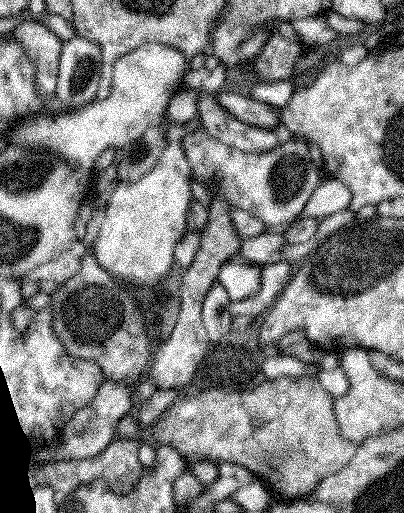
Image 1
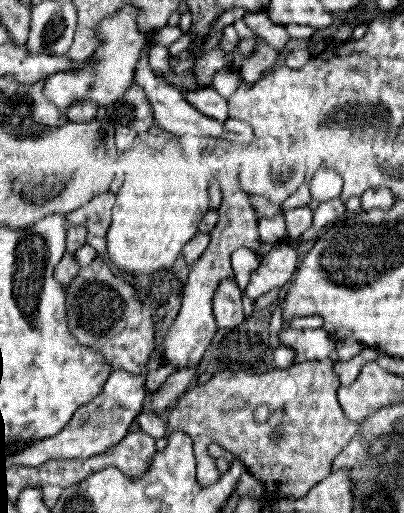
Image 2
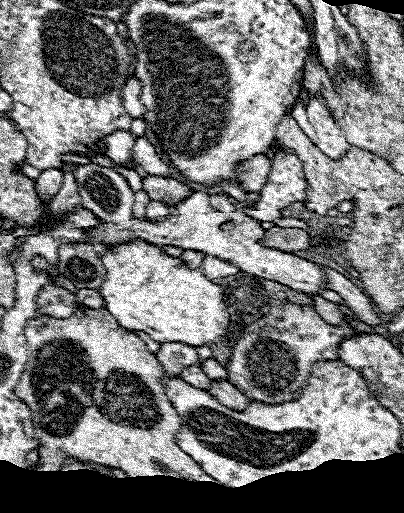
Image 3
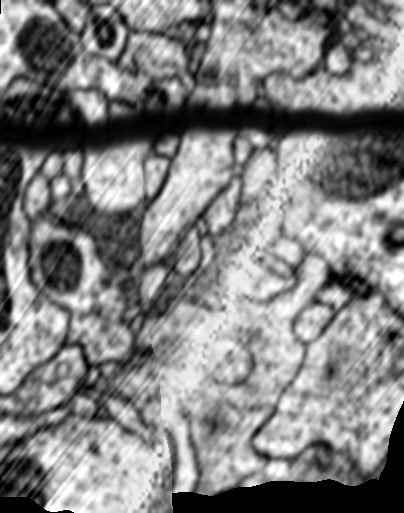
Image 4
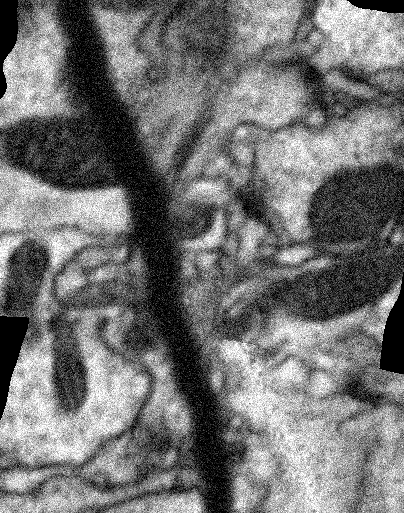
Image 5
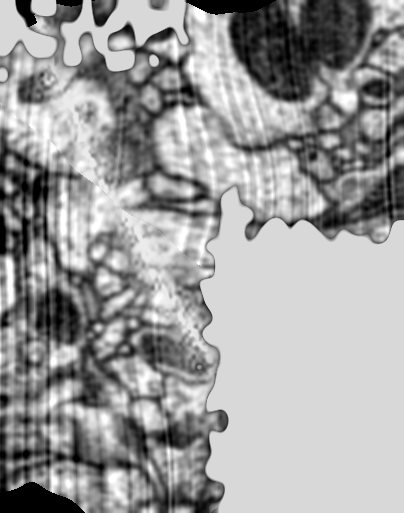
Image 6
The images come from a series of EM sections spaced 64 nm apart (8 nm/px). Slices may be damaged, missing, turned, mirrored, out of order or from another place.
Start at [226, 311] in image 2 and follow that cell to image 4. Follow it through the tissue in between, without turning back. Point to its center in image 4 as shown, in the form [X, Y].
[188, 259]

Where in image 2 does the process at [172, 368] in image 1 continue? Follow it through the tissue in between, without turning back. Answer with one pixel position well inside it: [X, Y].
[192, 332]

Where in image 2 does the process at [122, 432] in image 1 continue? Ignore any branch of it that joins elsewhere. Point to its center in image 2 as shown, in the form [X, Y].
[150, 423]

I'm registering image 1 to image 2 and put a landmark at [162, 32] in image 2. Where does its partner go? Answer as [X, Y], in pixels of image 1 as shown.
[183, 78]

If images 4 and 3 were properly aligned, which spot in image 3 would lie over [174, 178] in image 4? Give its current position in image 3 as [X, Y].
[229, 250]

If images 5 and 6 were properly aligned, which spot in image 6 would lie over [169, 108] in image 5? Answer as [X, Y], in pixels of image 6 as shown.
[356, 189]

